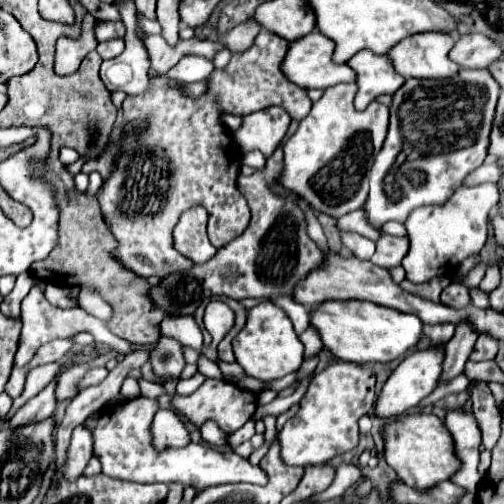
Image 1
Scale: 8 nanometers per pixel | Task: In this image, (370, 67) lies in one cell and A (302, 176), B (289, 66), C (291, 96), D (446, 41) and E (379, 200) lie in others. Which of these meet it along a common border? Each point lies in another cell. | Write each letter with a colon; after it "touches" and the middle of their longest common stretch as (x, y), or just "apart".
A: touches (354, 100)
B: touches (353, 71)
C: apart
D: touches (394, 68)
E: touches (399, 87)

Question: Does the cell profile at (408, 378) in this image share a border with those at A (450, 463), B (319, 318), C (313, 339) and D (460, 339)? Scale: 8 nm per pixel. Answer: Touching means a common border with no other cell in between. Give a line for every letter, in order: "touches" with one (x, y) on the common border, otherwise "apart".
A: touches (401, 415)
B: touches (407, 353)
C: apart
D: touches (441, 367)

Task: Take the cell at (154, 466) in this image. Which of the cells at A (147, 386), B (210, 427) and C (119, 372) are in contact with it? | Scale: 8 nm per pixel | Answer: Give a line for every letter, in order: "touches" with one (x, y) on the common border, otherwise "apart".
A: touches (148, 397)
B: touches (212, 446)
C: touches (94, 413)

